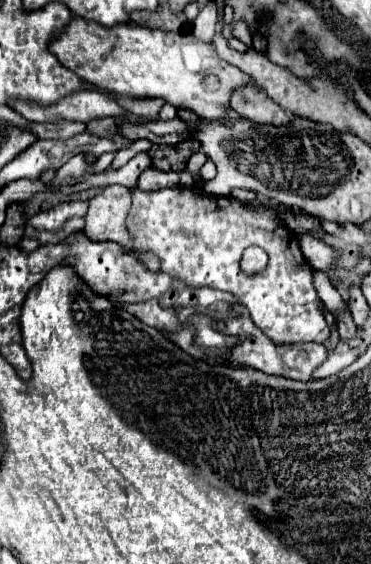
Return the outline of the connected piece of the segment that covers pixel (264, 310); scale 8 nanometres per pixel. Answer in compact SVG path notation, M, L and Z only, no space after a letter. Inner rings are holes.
M172 186L154 192L132 192L132 206L126 216L126 230L130 234L132 246L136 252L150 252L160 260L160 272L170 278L178 278L178 282L188 288L214 288L234 294L236 302L230 304L230 312L240 316L240 306L250 312L252 322L268 336L274 344L298 344L298 342L326 342L330 338L330 328L324 320L322 300L314 288L314 270L304 260L300 242L292 230L288 230L282 222L282 212L294 210L290 206L282 206L272 202L270 198L258 198L258 204L242 204L230 196L212 196L204 194L200 186ZM248 246L260 246L270 250L268 270L246 276L240 272L238 262L242 252Z

